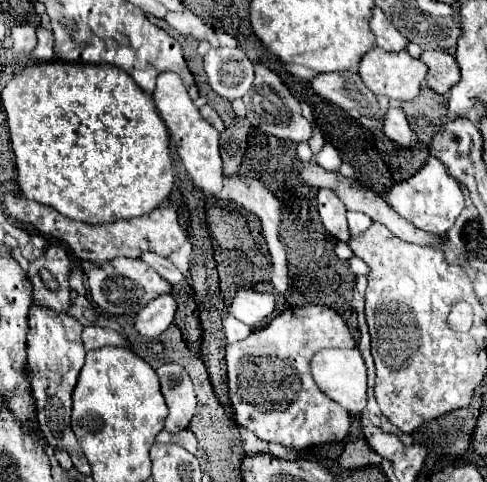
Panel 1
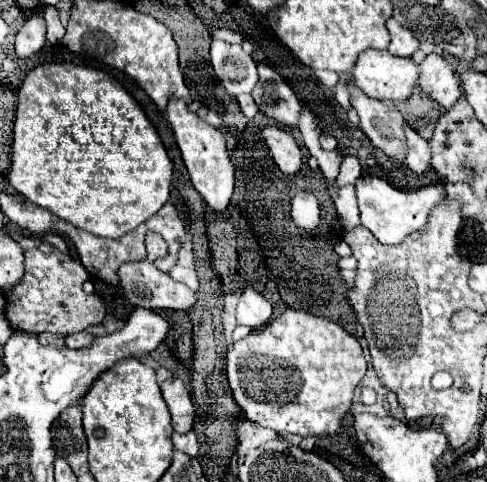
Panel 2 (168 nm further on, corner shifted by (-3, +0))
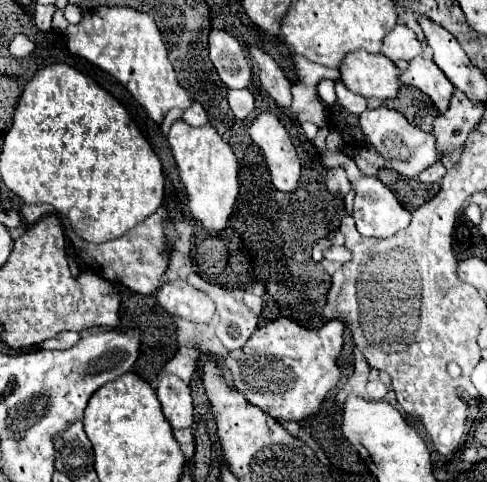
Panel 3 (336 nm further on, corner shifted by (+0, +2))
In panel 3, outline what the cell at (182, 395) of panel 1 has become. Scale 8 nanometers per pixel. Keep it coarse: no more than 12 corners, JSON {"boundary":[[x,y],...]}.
{"boundary":[[163,376],[157,398],[173,428],[193,424],[191,388]]}

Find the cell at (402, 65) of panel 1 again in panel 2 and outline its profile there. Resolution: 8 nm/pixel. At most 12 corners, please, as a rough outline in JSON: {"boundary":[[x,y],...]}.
{"boundary":[[364,50],[352,70],[378,100],[410,98],[420,70],[412,58]]}

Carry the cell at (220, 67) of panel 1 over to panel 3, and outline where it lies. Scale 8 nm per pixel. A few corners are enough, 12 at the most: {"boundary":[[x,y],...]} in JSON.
{"boundary":[[211,30],[209,56],[229,88],[247,88],[251,68],[241,44]]}

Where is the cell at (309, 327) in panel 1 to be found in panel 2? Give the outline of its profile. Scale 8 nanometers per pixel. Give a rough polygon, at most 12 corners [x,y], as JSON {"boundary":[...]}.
{"boundary":[[286,310],[234,342],[250,422],[336,434],[366,374],[336,322]]}

